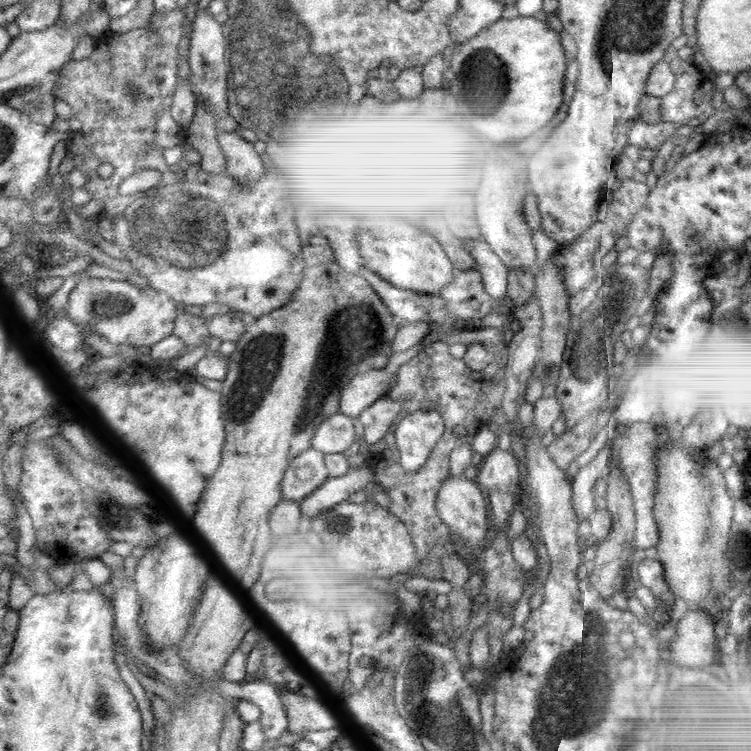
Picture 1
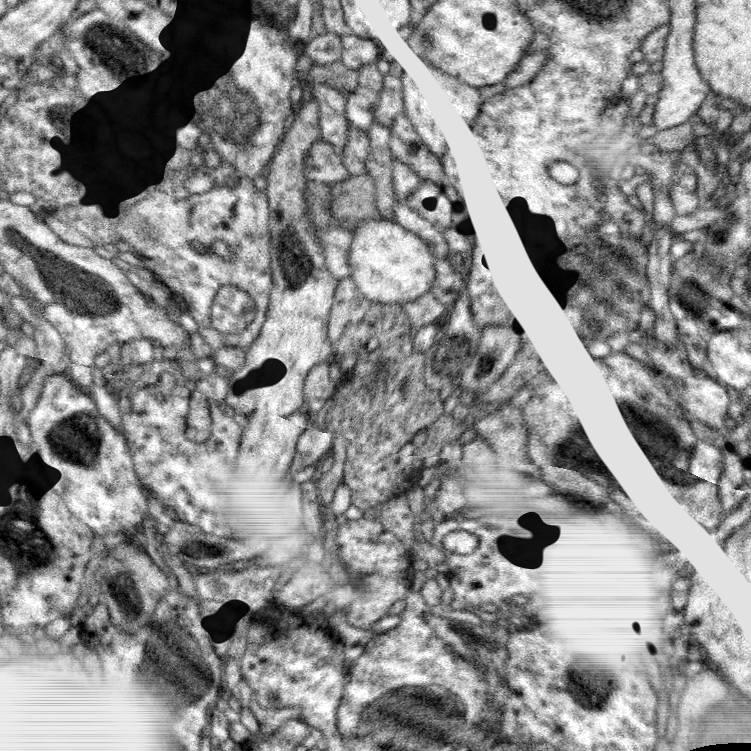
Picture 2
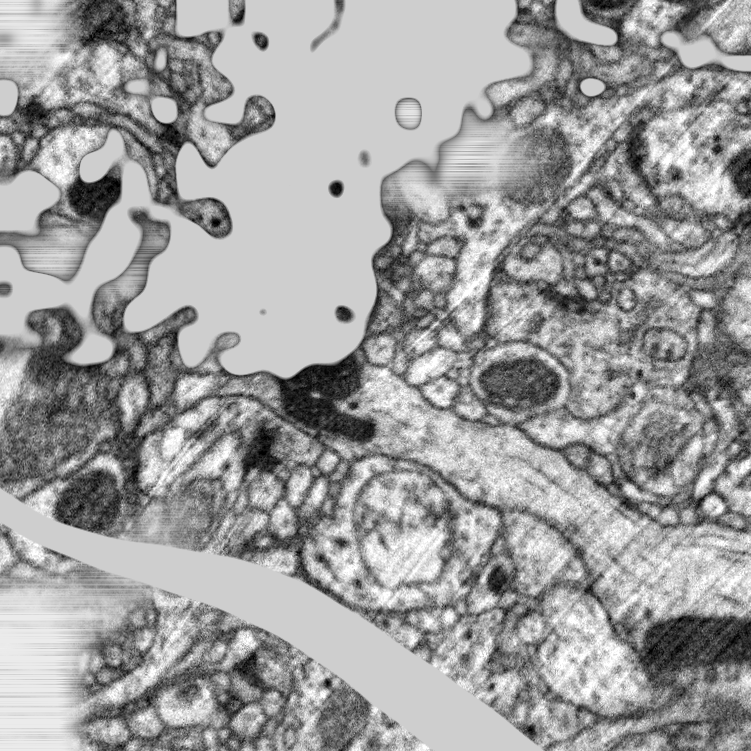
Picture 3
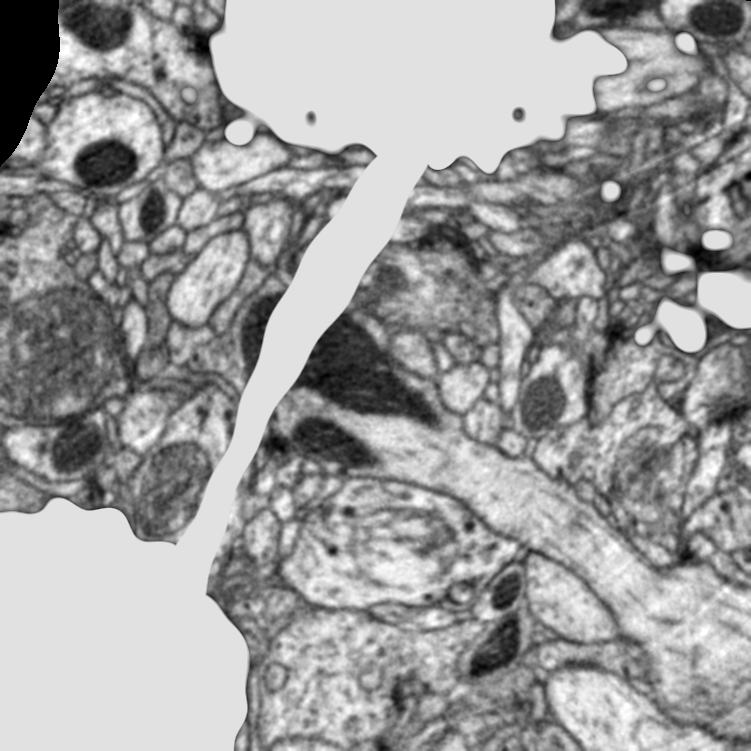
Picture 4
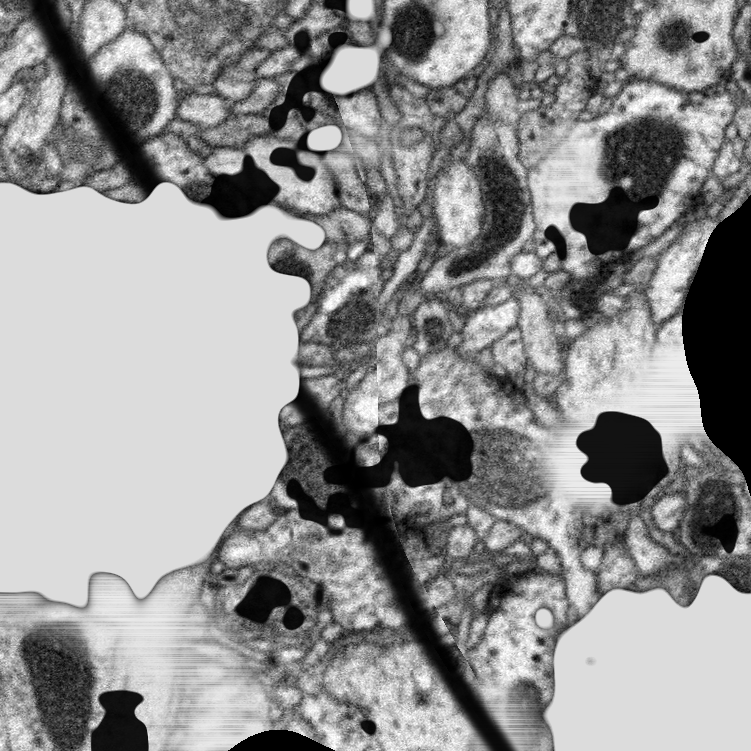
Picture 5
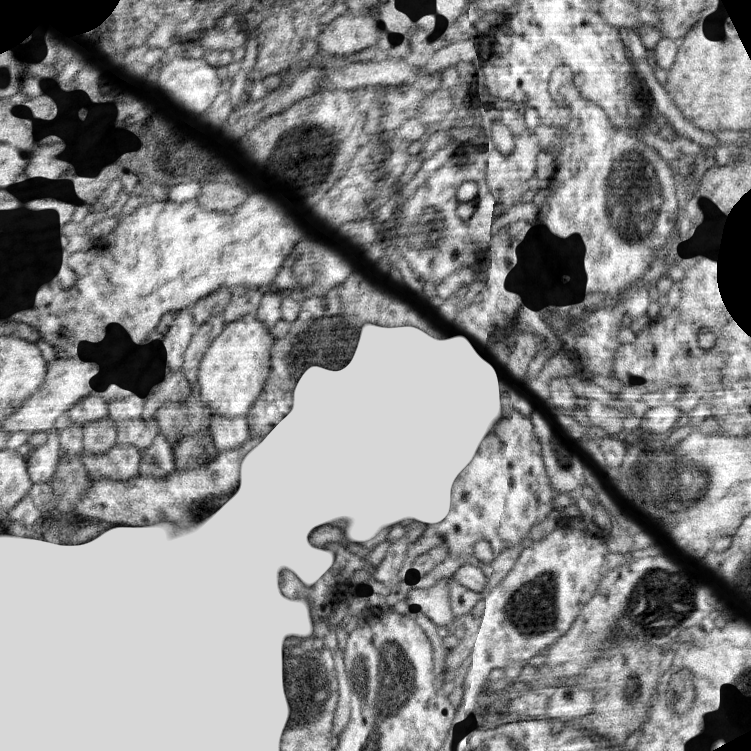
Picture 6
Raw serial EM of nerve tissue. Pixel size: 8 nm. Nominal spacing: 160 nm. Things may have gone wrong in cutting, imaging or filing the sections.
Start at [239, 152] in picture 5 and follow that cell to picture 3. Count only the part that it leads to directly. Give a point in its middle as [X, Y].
[190, 387]

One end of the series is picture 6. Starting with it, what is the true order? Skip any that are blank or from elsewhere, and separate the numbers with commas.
6, 2, 1, 4, 3, 5

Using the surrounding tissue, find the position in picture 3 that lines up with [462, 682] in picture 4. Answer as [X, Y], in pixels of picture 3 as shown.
[478, 686]

